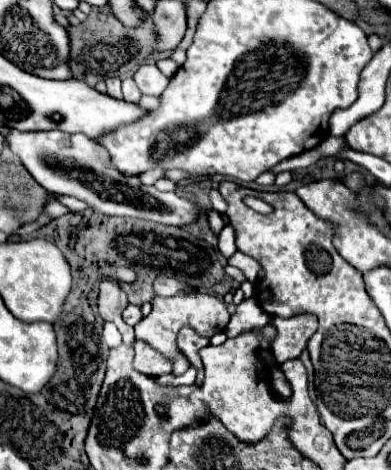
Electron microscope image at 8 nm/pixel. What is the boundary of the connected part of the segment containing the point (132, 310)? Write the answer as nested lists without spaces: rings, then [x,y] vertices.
[[[129,304],[129,306],[125,308],[125,312],[123,312],[123,320],[125,320],[129,326],[135,326],[141,318],[143,318],[141,308],[139,308],[139,306],[135,306],[135,304]]]

